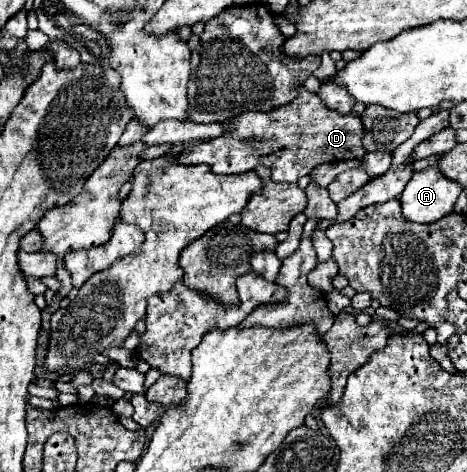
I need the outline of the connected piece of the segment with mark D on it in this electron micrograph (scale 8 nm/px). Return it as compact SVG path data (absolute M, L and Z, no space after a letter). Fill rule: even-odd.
M300 90L300 94L290 104L268 112L248 110L222 124L226 126L222 136L176 154L176 160L194 164L204 162L216 174L242 174L254 170L258 164L264 164L272 170L274 182L298 182L298 178L308 176L318 164L362 158L366 154L360 144L364 134L360 116L340 116L338 112L324 108L320 98L306 90Z

